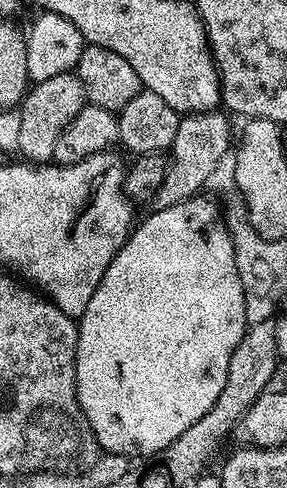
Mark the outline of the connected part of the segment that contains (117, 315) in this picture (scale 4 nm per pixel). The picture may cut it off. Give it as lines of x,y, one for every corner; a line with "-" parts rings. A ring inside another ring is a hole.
194,197
181,201
171,208
152,210
151,216
143,224
136,226
128,234
123,247
113,257
109,269
105,269
105,277
97,285
97,293
93,293
89,305
85,305
85,313
77,320
79,336
75,350
75,388
77,401
83,416
89,421
91,432
95,434
96,444
104,452
112,455
147,455
153,457
159,450
165,449
173,441
177,441
183,432
199,418
205,417
209,409
217,401
218,394
225,386
229,359
241,341
242,335
249,328
245,313
245,293
242,292
241,278
238,277
237,264
234,261
234,245
231,232
227,230
224,216
219,215
219,207
211,199

